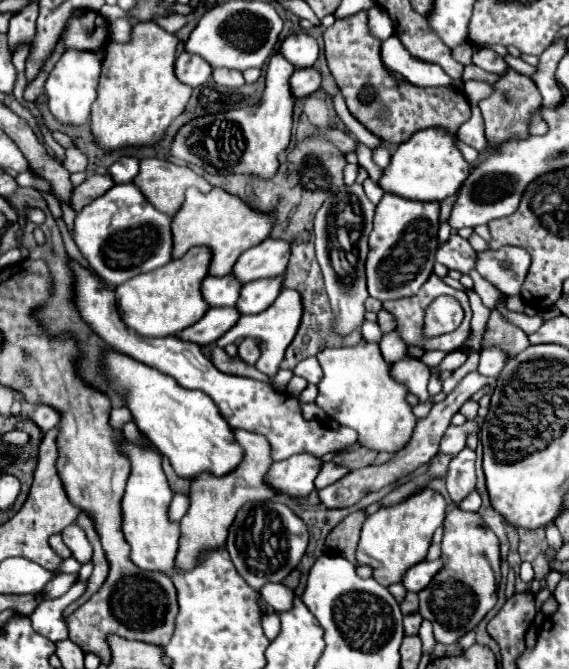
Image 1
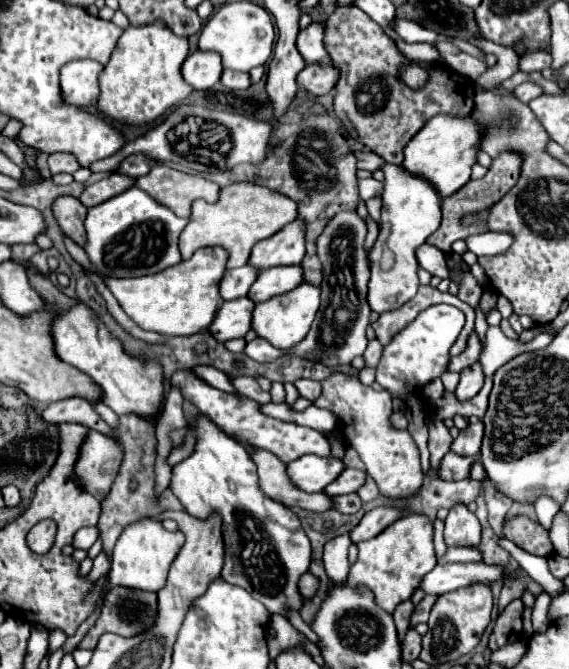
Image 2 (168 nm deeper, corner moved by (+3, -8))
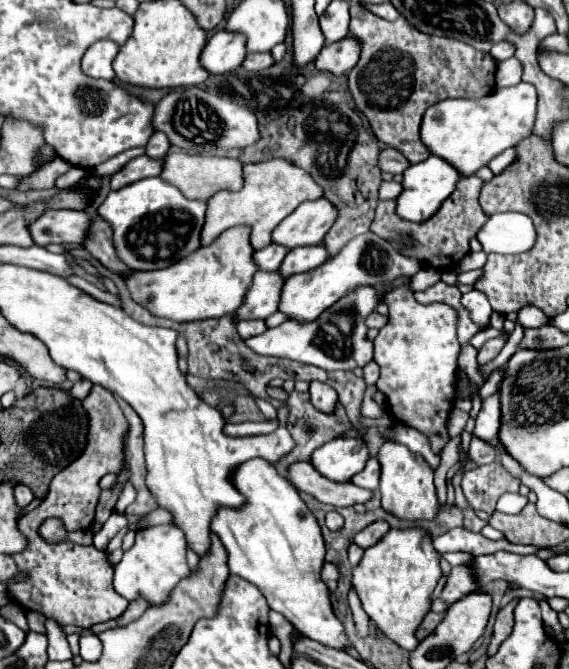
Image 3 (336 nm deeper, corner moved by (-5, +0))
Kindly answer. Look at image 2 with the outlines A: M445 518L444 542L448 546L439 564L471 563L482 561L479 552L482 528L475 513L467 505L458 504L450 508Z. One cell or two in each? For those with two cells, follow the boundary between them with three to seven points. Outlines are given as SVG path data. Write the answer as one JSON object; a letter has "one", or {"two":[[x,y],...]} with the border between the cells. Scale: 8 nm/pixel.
{"A":{"two":[[448,547],[466,546],[478,549]]}}

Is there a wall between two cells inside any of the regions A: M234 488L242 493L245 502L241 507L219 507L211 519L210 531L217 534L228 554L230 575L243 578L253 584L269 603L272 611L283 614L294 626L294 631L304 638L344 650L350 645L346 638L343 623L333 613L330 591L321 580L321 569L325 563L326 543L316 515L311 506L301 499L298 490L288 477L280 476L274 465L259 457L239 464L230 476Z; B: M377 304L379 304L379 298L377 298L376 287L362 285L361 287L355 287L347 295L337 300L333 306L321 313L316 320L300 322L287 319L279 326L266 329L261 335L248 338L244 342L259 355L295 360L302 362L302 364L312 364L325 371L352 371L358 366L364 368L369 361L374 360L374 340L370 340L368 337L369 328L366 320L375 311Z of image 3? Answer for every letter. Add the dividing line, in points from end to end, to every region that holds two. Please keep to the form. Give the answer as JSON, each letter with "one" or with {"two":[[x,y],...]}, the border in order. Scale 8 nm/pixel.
{"A":"one","B":"one"}

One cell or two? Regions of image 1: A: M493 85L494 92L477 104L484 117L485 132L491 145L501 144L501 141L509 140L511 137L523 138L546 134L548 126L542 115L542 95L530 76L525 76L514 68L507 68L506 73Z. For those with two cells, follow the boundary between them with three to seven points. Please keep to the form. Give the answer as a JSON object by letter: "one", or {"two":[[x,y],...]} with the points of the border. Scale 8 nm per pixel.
{"A":{"two":[[540,107],[528,117],[527,132],[529,134]]}}

